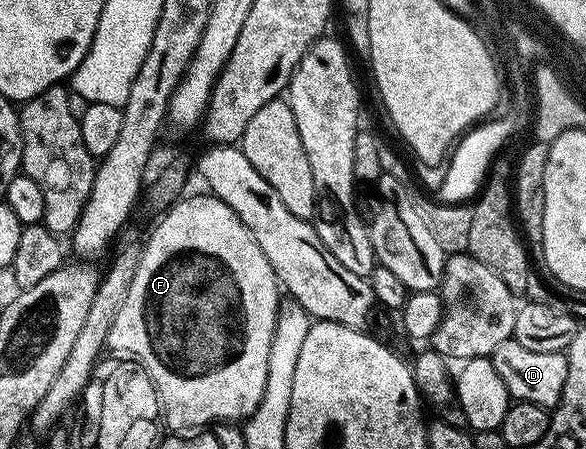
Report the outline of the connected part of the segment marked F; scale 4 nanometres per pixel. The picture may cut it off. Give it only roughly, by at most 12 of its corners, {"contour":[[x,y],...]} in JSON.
{"contour":[[210,193],[141,247],[107,347],[184,432],[246,421],[281,288]]}

